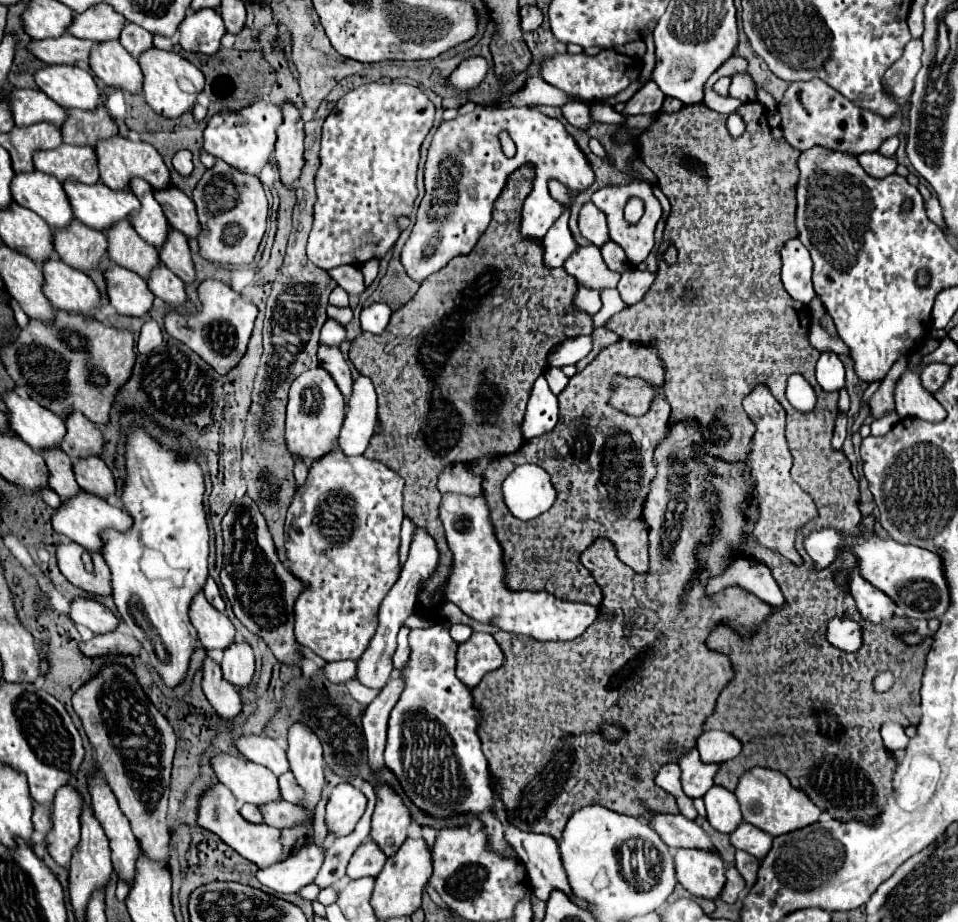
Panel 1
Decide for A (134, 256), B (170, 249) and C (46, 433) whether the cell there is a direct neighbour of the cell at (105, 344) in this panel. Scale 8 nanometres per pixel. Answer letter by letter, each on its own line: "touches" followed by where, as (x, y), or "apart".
A: apart
B: apart
C: touches (39, 403)

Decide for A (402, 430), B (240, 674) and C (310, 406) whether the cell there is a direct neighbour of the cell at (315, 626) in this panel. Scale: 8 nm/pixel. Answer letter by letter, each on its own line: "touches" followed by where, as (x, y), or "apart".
A: touches (396, 473)
B: apart
C: touches (322, 455)

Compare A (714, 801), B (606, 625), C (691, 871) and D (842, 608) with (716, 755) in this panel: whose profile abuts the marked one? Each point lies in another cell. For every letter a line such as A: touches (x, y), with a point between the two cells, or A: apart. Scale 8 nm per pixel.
A: apart
B: touches (698, 737)
C: apart
D: touches (733, 736)

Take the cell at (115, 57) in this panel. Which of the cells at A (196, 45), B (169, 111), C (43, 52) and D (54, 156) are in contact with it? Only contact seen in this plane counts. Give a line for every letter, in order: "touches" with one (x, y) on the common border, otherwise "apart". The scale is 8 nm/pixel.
A: apart
B: touches (142, 75)
C: touches (90, 54)
D: apart

